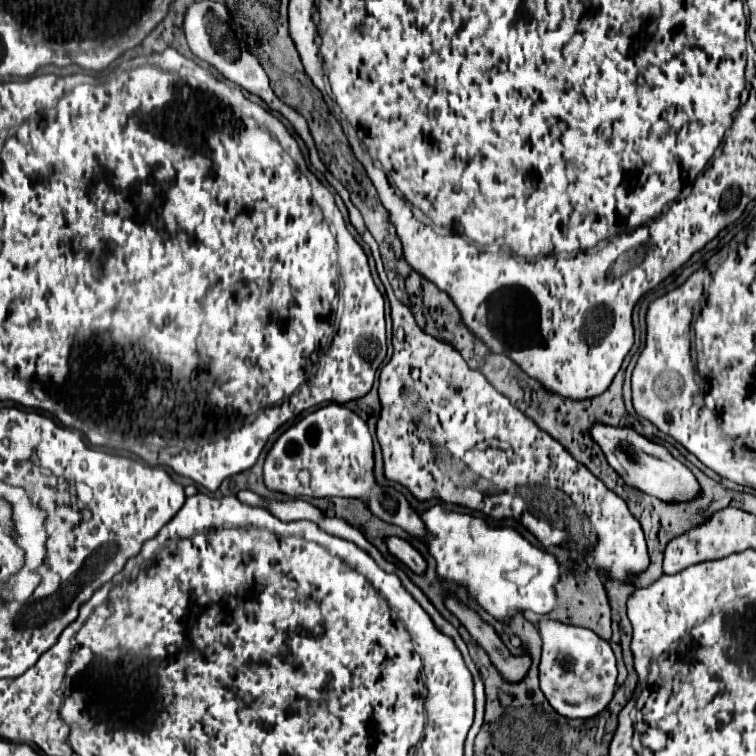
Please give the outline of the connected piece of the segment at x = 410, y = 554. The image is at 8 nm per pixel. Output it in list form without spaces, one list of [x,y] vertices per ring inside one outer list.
[[[391,536],[391,538],[387,538],[387,548],[389,548],[389,552],[391,552],[397,560],[401,560],[401,562],[403,562],[409,570],[413,570],[415,574],[423,574],[423,572],[425,572],[427,564],[425,564],[423,556],[421,556],[407,540]]]

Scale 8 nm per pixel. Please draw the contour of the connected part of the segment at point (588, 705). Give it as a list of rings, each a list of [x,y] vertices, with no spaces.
[[[545,618],[539,622],[539,634],[543,638],[539,680],[541,680],[541,690],[549,700],[549,704],[565,718],[591,718],[603,712],[603,708],[607,708],[607,704],[613,700],[617,688],[617,660],[609,642],[601,640],[593,630]]]

